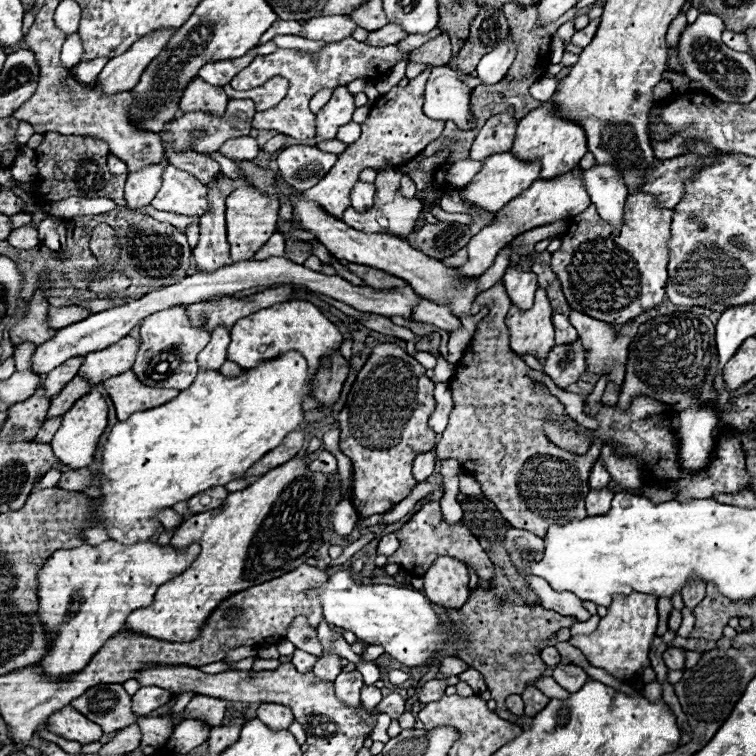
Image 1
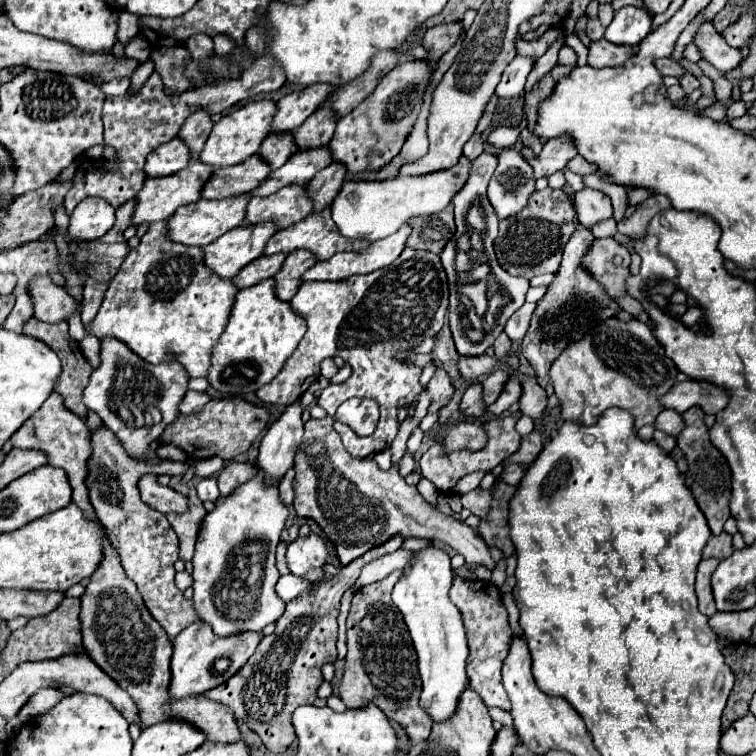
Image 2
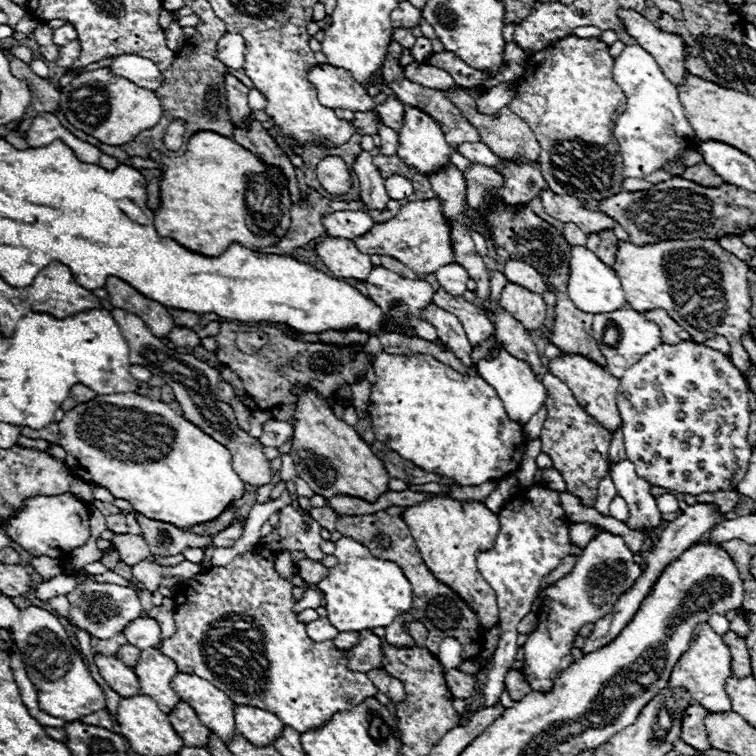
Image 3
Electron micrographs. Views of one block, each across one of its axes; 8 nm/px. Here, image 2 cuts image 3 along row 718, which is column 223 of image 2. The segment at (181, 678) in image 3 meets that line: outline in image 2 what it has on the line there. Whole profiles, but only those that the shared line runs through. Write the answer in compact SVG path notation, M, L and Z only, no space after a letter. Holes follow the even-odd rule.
M244 194L244 196L234 196L234 198L228 198L228 200L204 200L204 198L200 198L194 204L180 206L166 222L168 224L166 236L168 236L170 242L184 244L184 246L210 244L212 240L220 238L228 230L240 226L240 220L244 220L244 208L246 208L248 200L250 200L250 196Z

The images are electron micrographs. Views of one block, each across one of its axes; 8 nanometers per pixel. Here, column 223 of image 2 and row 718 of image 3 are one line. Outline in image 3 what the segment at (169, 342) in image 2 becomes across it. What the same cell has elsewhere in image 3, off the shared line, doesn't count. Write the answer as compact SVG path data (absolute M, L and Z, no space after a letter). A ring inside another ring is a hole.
M292 506L282 508L278 528L260 540L260 544L234 558L228 566L212 566L210 570L184 580L174 596L174 624L176 632L160 642L160 652L172 658L180 672L196 674L216 688L224 690L228 698L236 704L256 706L276 714L286 726L298 732L310 732L322 728L338 712L348 712L370 696L376 696L378 688L362 672L350 672L346 668L346 658L332 642L314 642L306 634L306 624L296 620L292 612L292 584L282 580L274 572L274 560L280 550L302 550L308 558L322 560L326 554L320 552L320 524L310 522L310 530L304 528L308 518L302 516Z

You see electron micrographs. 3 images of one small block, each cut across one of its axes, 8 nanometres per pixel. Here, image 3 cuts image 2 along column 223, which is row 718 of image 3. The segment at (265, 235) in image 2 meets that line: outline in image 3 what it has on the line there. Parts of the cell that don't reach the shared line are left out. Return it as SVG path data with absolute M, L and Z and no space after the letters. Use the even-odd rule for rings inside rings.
M236 706L236 724L238 734L242 734L244 738L248 738L248 742L260 748L272 746L276 736L282 734L286 726L274 714L252 706Z

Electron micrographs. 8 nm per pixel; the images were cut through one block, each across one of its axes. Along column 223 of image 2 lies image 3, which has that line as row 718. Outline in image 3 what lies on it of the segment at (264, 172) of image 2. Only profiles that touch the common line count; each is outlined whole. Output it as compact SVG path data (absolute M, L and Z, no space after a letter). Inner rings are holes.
M178 702L178 706L168 714L168 720L172 722L172 728L176 730L176 734L184 738L184 746L190 746L190 748L208 746L210 730L202 726L196 712L186 702Z

